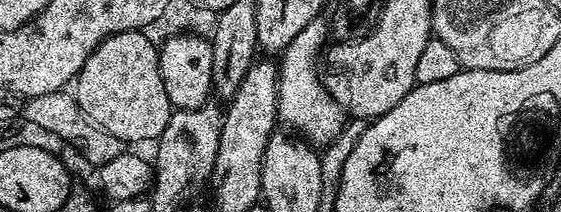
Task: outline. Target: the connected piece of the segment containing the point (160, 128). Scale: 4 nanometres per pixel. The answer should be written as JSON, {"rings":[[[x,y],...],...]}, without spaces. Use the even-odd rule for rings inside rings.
{"rings":[[[145,31],[112,34],[96,46],[76,77],[76,99],[82,112],[88,114],[108,134],[116,134],[127,145],[137,140],[154,142],[162,135],[172,113],[158,65],[158,48]]]}

